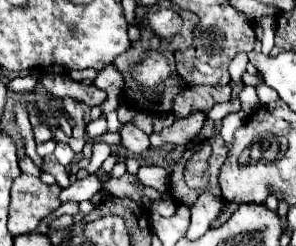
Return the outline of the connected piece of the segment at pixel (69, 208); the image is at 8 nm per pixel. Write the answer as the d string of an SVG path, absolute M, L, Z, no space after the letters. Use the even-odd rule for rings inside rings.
M68 202L68 203L61 204L60 207L56 209L56 211L52 212L48 217L42 220L41 225L47 227L49 221L61 215L65 215L65 214L75 215L78 213L78 207L79 204L76 202Z

